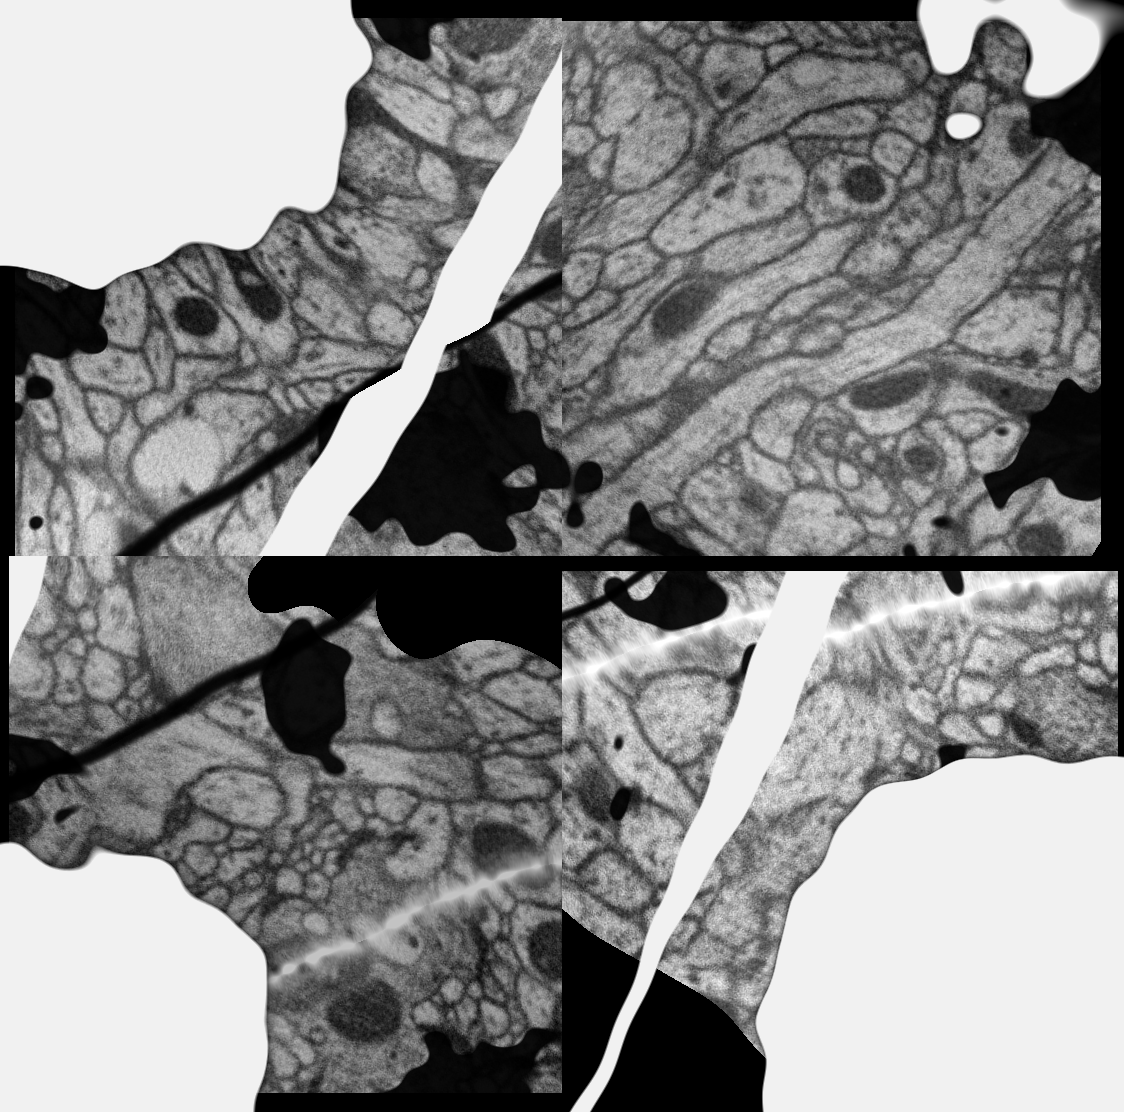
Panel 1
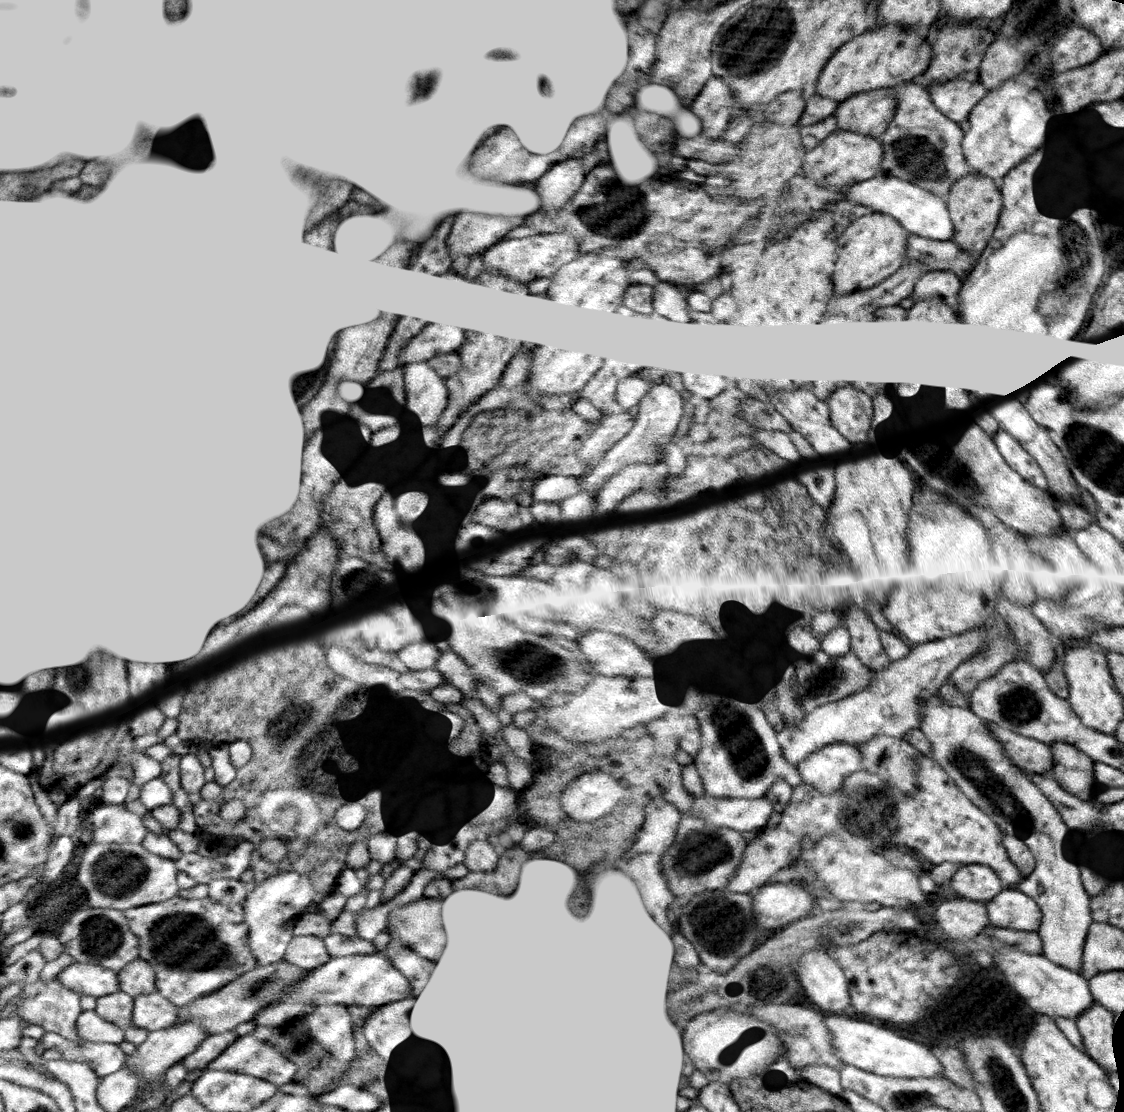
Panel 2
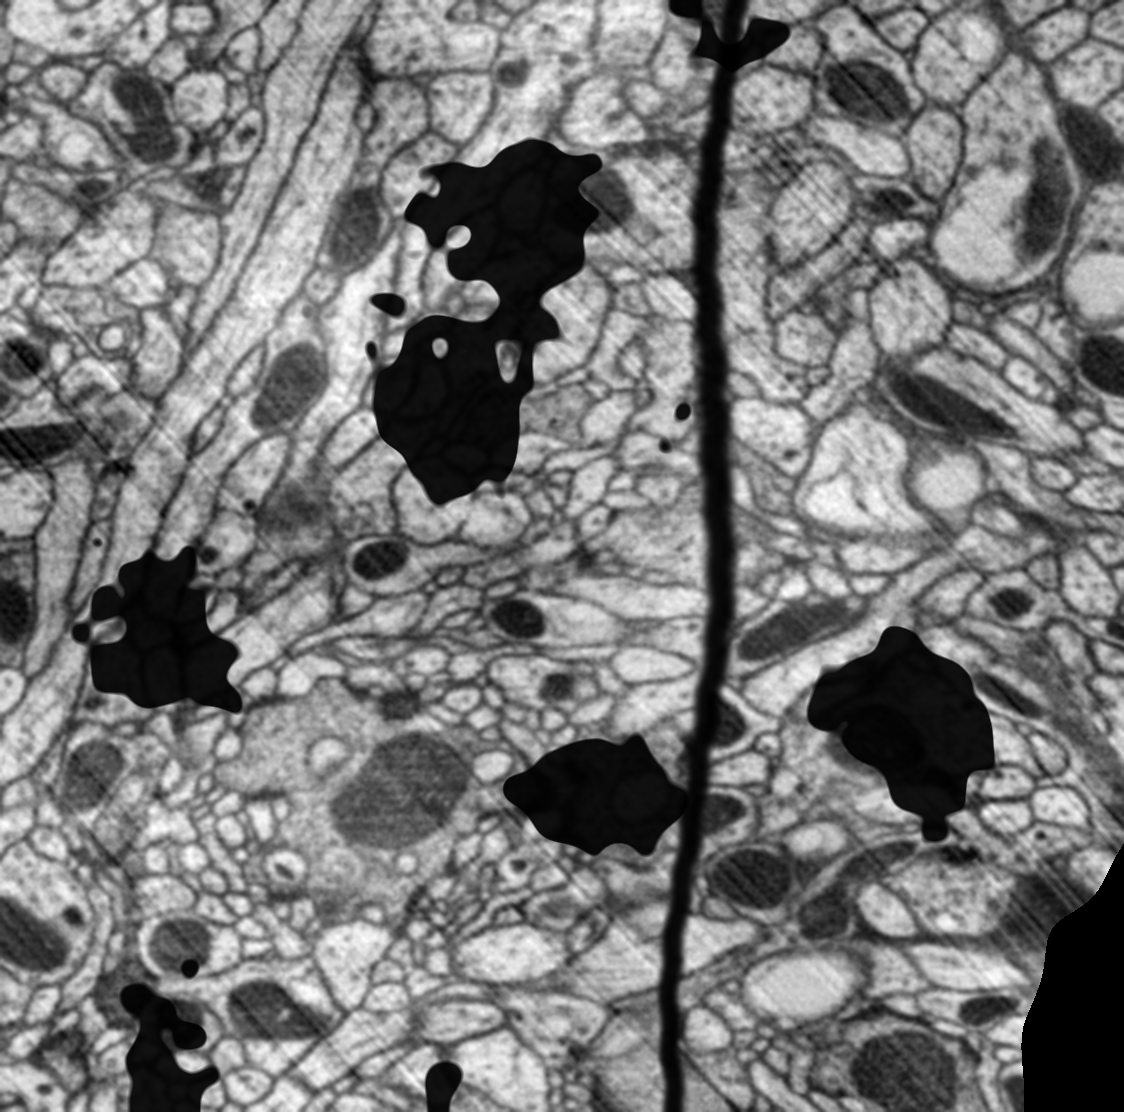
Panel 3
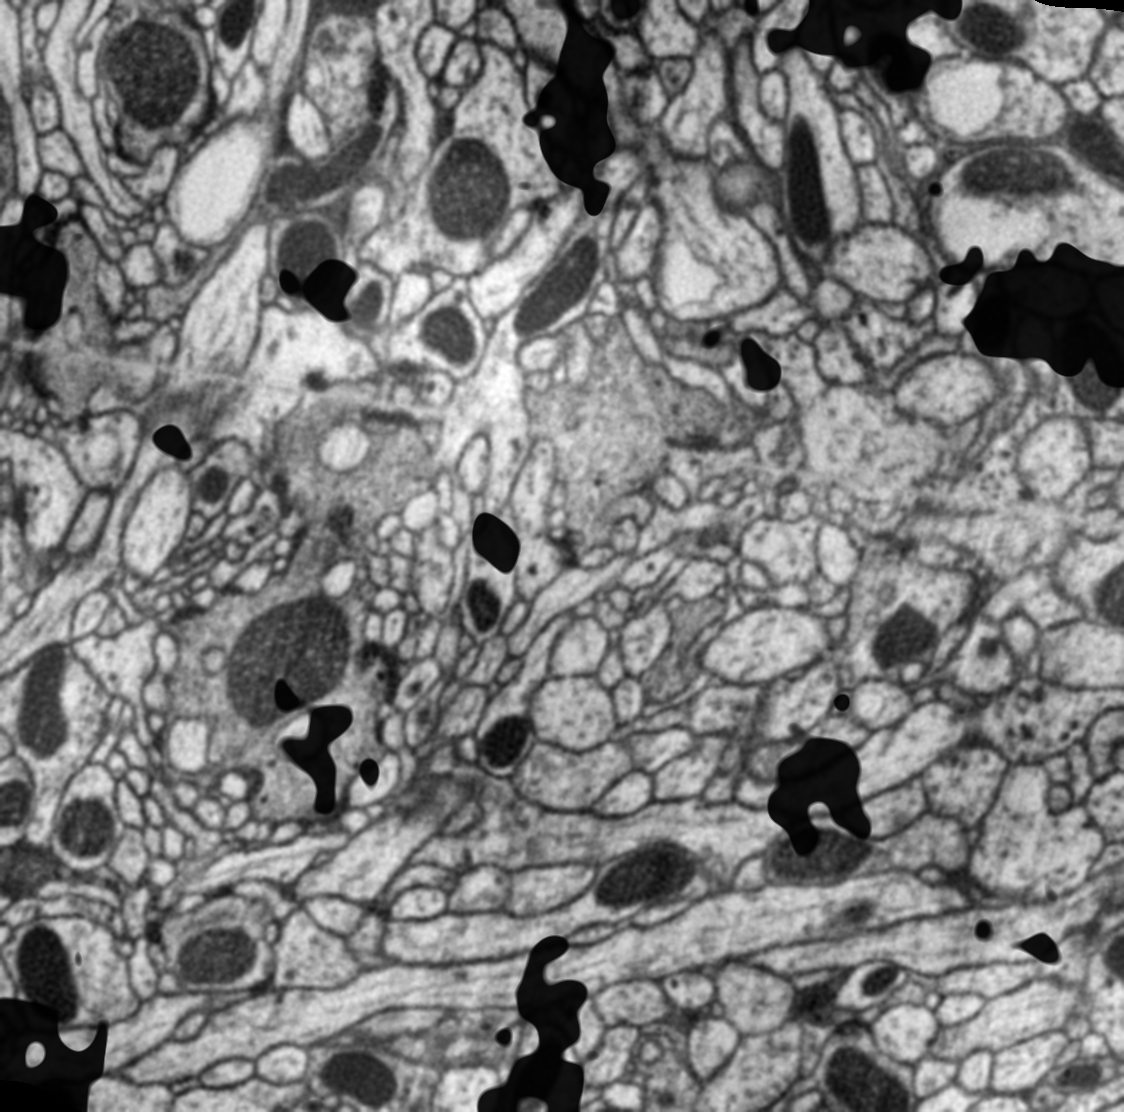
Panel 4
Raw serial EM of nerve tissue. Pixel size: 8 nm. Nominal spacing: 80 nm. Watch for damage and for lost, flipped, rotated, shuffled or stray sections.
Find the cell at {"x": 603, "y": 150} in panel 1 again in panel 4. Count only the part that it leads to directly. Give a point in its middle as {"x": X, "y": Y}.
{"x": 628, "y": 699}

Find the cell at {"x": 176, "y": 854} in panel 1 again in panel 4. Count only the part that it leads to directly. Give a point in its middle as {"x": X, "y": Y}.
{"x": 213, "y": 484}

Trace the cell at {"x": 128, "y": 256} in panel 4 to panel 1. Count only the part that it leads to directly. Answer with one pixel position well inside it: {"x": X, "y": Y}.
{"x": 103, "y": 680}

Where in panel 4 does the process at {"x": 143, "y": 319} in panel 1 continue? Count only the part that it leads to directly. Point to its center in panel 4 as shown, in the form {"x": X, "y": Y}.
{"x": 663, "y": 29}

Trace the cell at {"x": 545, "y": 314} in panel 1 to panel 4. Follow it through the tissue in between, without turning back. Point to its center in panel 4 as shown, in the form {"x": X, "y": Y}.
{"x": 413, "y": 289}

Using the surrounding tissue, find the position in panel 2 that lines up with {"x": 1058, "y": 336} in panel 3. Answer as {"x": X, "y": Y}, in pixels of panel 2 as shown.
{"x": 1047, "y": 419}

